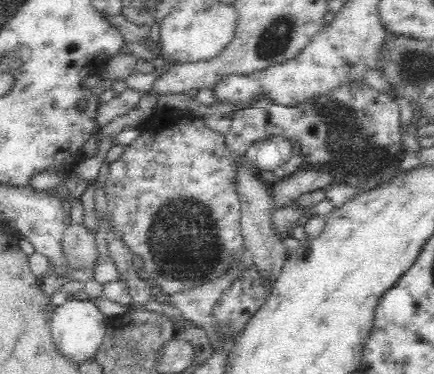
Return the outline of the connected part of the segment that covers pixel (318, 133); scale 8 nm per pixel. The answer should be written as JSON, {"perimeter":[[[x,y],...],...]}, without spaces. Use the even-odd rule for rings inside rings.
{"perimeter":[[[356,79],[341,83],[336,87],[327,89],[323,94],[314,94],[311,98],[295,104],[278,104],[272,100],[268,92],[256,95],[245,106],[234,110],[231,126],[224,134],[225,144],[232,153],[243,155],[255,141],[277,135],[291,141],[294,147],[299,148],[302,162],[308,167],[320,169],[322,165],[328,165],[326,169],[344,169],[348,175],[380,175],[388,171],[390,167],[399,165],[405,157],[406,150],[402,145],[400,135],[400,108],[398,102],[390,98],[386,93],[380,93],[373,89],[364,80]]]}

